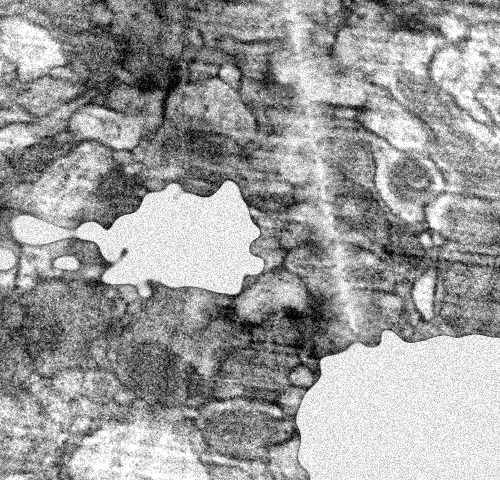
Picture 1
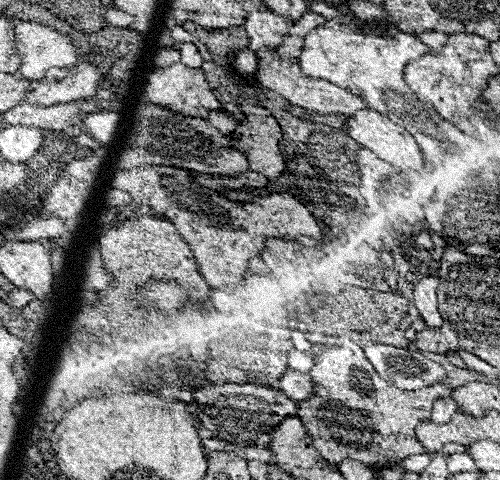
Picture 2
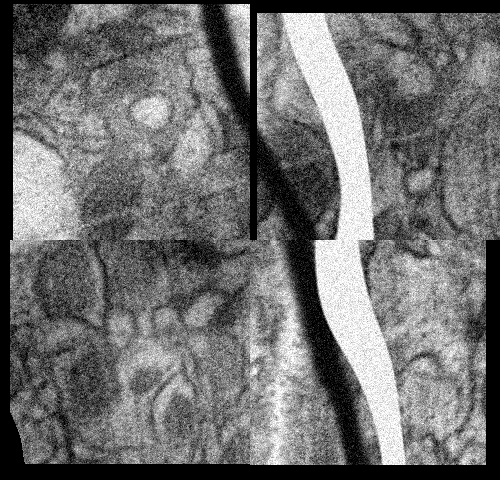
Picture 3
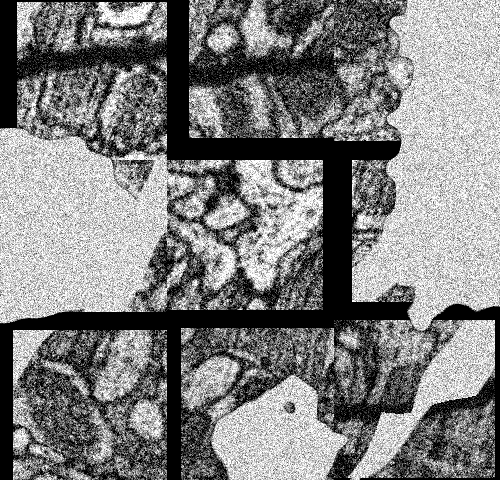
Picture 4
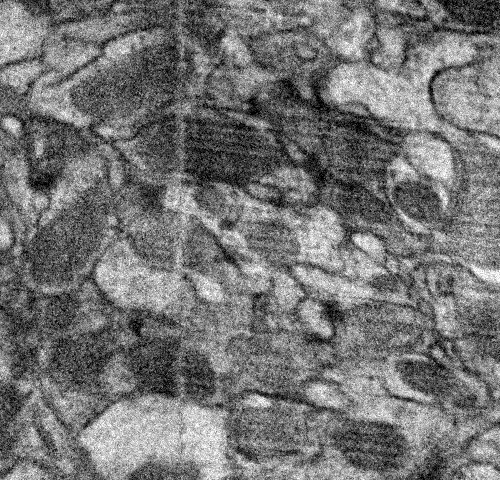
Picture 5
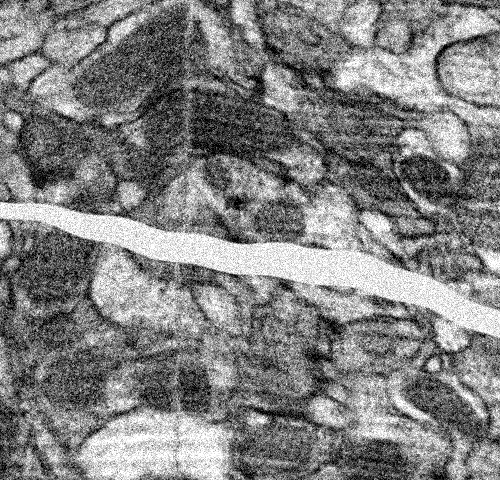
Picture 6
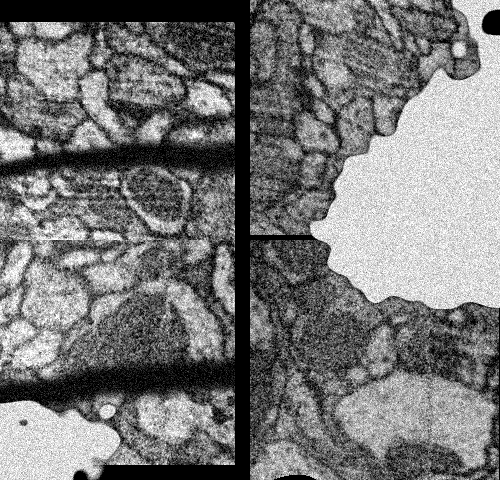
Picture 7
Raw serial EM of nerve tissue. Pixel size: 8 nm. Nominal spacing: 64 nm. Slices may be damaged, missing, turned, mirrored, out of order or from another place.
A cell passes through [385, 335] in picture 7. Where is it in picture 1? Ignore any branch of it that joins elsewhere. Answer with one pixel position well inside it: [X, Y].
[68, 384]

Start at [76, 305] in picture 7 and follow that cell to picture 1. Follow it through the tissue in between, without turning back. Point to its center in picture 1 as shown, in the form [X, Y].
[42, 98]

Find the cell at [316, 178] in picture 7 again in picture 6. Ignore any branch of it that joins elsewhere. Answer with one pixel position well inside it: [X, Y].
[320, 442]

